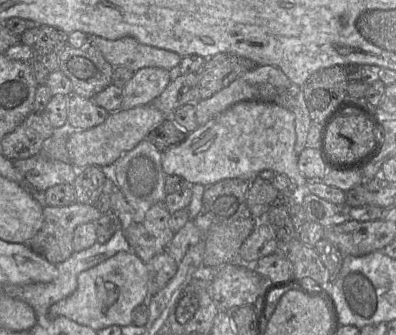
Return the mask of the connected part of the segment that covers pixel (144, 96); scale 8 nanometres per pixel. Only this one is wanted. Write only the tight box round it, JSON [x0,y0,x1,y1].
[120,67,171,110]

